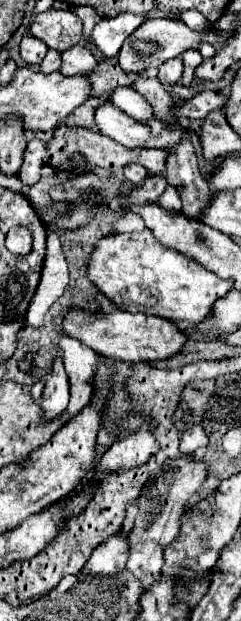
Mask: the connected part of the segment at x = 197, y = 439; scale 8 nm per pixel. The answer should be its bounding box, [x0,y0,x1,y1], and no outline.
[180,424,208,454]

